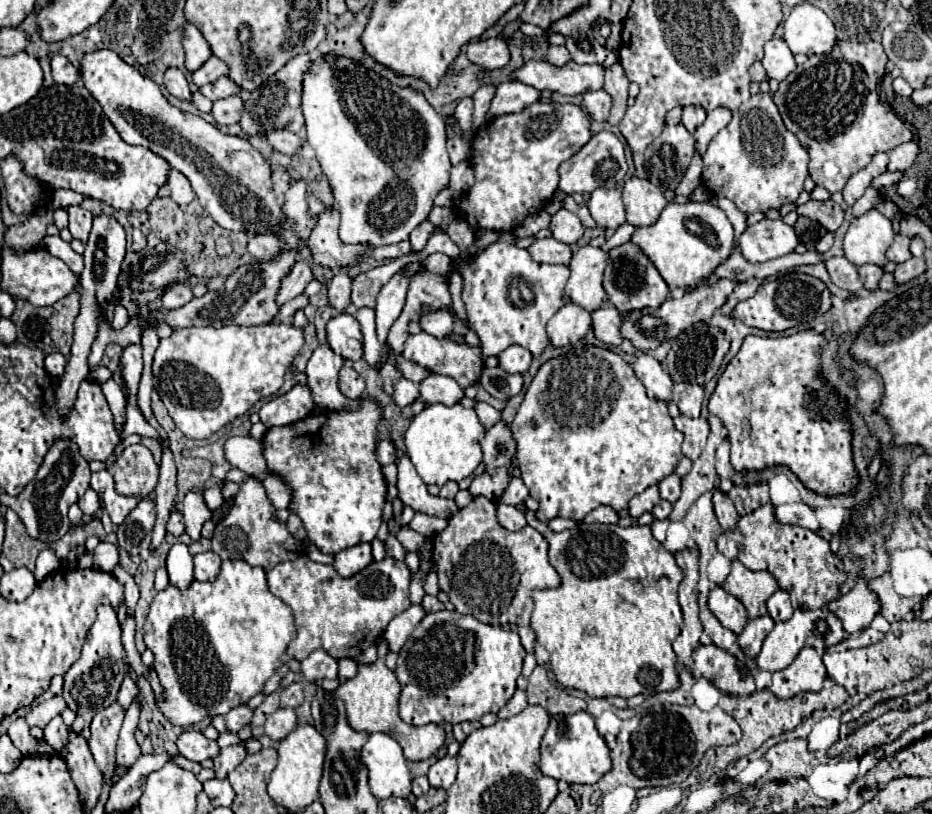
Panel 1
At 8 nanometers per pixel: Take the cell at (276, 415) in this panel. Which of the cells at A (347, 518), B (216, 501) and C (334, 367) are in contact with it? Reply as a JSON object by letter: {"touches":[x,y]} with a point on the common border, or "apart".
{"A":{"touches":[292,423]},"B":"apart","C":{"touches":[311,395]}}

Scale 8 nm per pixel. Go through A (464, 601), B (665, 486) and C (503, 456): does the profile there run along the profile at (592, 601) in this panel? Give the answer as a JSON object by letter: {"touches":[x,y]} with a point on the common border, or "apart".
{"A":{"touches":[547,588]},"B":"apart","C":"apart"}

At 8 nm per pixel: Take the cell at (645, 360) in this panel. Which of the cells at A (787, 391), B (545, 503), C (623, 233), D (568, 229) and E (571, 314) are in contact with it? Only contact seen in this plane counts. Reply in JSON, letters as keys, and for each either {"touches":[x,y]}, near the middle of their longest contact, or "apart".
{"A":"apart","B":{"touches":[644,386]},"C":"apart","D":"apart","E":"apart"}

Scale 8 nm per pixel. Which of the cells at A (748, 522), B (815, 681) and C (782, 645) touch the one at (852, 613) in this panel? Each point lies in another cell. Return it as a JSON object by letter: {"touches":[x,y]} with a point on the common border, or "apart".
{"A":{"touches":[833,599]},"B":"apart","C":{"touches":[836,616]}}

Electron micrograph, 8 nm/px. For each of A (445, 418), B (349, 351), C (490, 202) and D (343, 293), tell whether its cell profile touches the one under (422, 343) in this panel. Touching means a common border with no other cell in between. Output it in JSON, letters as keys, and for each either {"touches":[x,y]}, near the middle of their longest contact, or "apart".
{"A":"apart","B":"apart","C":"apart","D":"apart"}

